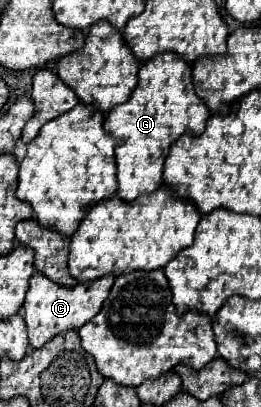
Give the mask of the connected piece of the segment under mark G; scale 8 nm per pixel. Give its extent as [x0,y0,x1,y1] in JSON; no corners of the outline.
[103,53,211,201]

